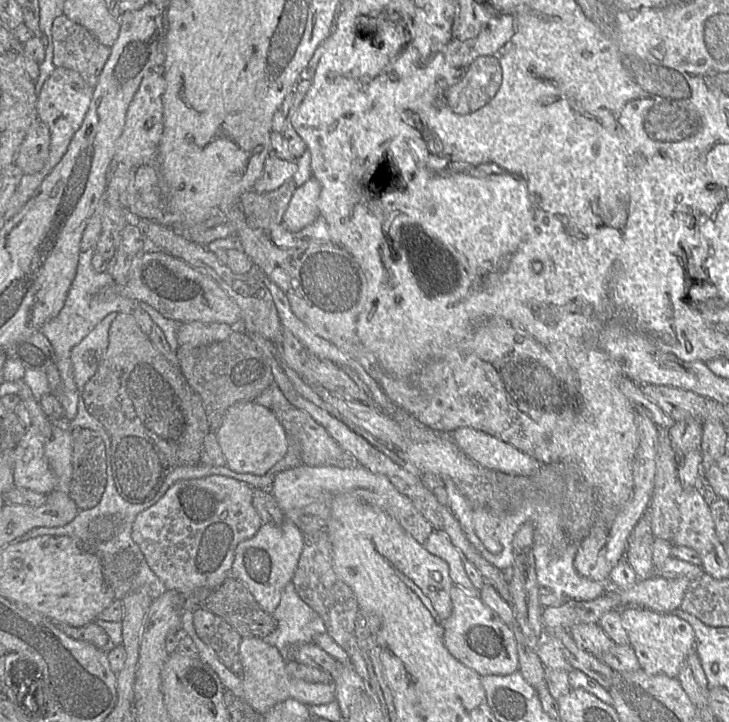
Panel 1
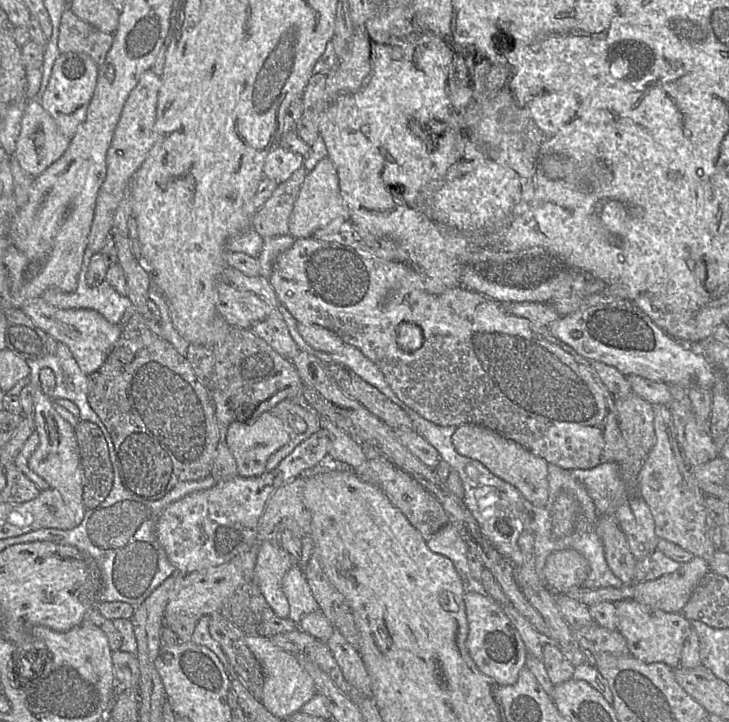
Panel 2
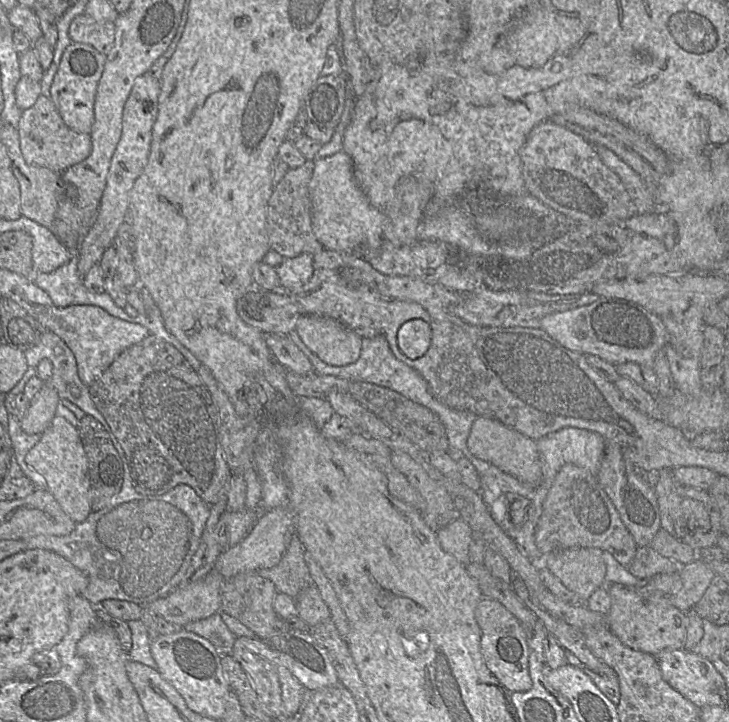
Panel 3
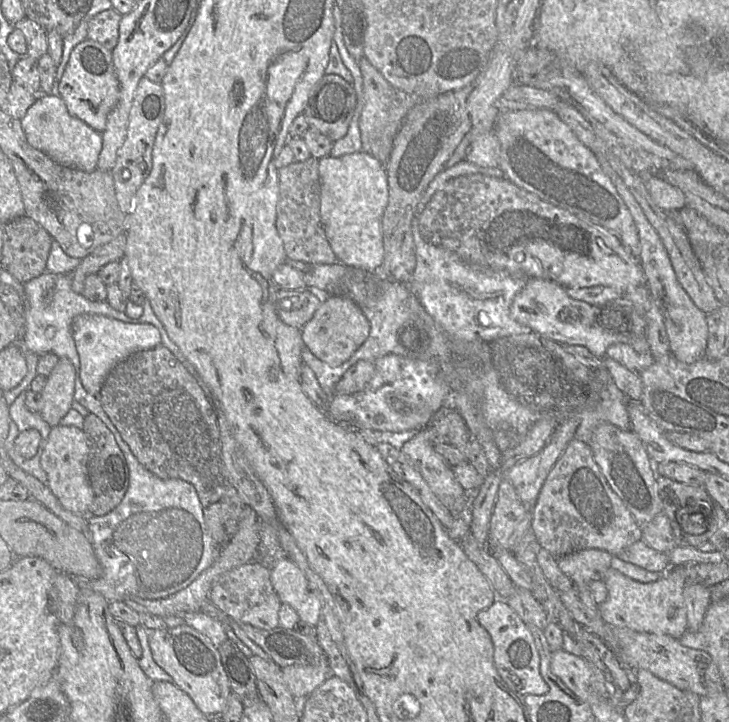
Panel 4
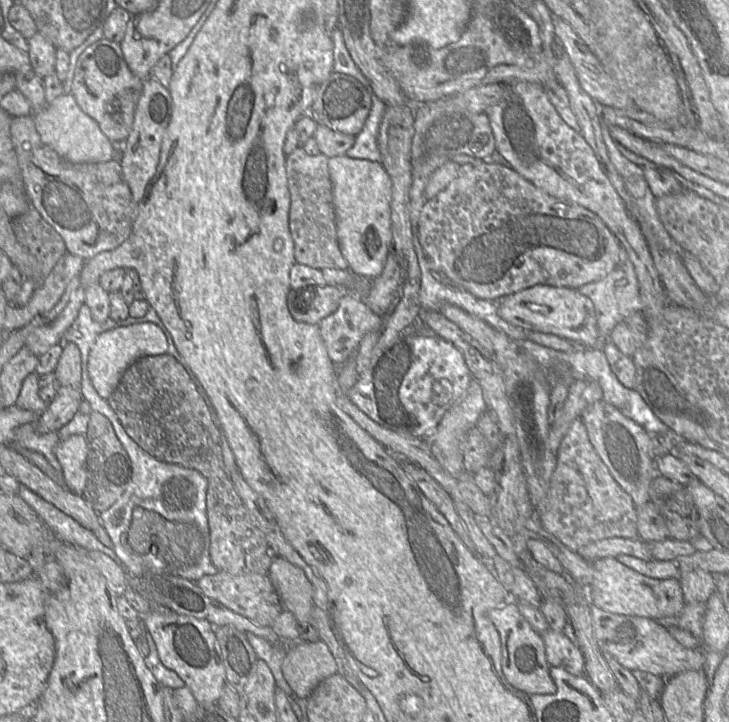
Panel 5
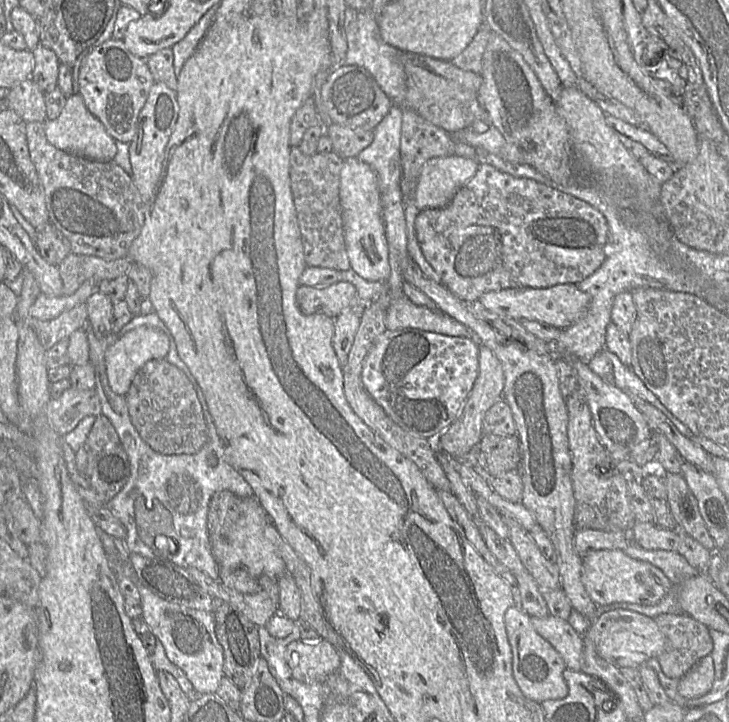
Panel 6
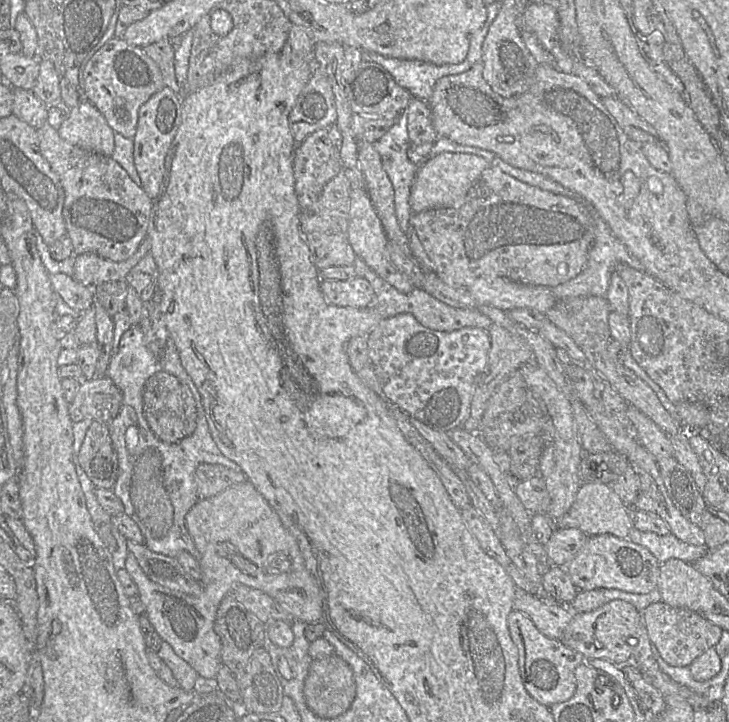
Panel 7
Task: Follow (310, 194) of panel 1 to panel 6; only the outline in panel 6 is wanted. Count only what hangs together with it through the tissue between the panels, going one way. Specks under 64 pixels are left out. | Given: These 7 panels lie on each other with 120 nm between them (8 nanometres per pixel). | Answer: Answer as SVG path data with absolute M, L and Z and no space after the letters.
M348 158L344 162L340 175L340 203L351 268L368 281L385 283L391 275L391 267L379 181L372 167L358 158Z

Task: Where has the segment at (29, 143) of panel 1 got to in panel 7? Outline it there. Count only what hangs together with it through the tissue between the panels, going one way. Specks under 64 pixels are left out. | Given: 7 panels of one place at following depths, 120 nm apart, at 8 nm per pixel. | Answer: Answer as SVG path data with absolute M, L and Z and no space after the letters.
M88 100L71 108L69 117L57 129L68 143L104 156L114 151L114 131L104 116Z

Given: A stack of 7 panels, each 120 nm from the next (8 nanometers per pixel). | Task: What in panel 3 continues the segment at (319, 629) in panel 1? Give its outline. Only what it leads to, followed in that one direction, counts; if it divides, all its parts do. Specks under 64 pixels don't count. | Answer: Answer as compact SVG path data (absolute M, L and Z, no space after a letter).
M294 533L280 562L274 567L260 569L257 572L261 577L272 581L278 593L295 599L312 584L304 554L304 546Z

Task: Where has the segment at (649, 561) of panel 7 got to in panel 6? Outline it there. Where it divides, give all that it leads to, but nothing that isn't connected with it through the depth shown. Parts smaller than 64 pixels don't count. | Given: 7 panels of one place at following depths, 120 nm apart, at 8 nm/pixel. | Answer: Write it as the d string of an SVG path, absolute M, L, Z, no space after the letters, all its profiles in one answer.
M620 549L589 552L582 558L581 578L586 592L597 606L622 602L651 606L659 603L675 587L659 568L633 559Z

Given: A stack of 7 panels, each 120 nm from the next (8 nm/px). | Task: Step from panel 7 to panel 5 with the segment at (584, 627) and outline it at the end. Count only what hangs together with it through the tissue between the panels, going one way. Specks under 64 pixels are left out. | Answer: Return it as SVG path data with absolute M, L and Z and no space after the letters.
M590 605L593 630L601 652L611 654L620 665L630 671L641 670L663 678L671 678L689 670L703 670L704 652L688 649L677 642L667 631L653 619L639 616L626 616L603 611Z

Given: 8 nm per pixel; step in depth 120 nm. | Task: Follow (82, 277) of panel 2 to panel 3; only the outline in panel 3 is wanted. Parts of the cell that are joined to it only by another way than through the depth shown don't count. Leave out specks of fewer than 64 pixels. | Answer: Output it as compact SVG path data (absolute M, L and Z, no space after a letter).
M74 254L66 264L50 273L34 272L31 276L37 287L43 290L57 307L92 305L103 308L113 317L132 322L123 308L118 307L110 295L89 291L78 271L78 256Z

